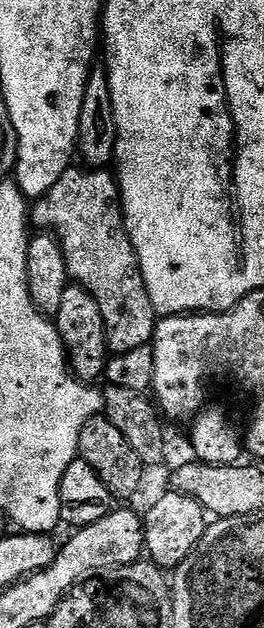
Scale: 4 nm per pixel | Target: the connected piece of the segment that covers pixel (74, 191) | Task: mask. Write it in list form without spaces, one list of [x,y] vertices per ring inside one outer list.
[[[72,166],[44,196],[30,205],[29,220],[39,230],[50,230],[62,243],[70,279],[97,298],[107,324],[112,353],[150,345],[155,339],[157,313],[145,286],[133,242],[123,223],[119,181],[110,171]]]

